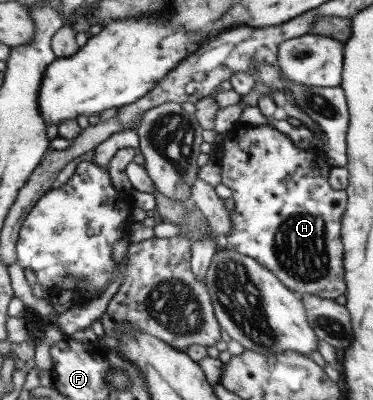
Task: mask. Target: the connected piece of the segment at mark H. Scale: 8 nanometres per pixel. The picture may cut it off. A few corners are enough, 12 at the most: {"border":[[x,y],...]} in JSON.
{"border":[[236,123],[226,249],[344,295],[345,191],[319,147]]}

